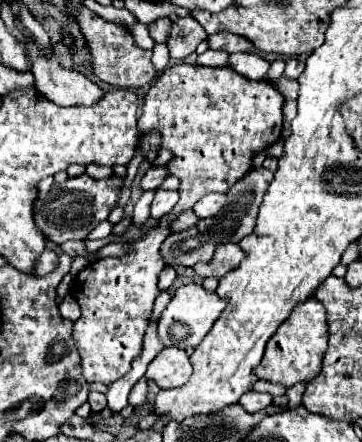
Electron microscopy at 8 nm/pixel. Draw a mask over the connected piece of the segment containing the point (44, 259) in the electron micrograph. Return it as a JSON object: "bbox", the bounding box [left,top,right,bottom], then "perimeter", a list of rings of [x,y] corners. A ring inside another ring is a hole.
{"bbox":[33,249,57,277],"perimeter":[[[45,249],[45,251],[37,257],[37,261],[35,261],[35,265],[33,265],[33,275],[35,275],[35,277],[43,277],[43,275],[51,273],[55,267],[57,267],[57,255],[55,255],[53,251]]]}

